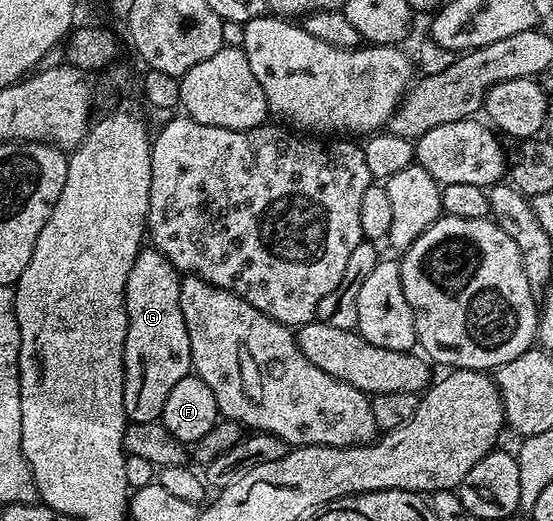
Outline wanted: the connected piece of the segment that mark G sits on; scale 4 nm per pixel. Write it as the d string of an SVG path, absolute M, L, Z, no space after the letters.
M154 248L141 249L140 255L134 260L134 268L130 268L130 276L126 280L126 288L124 289L124 303L126 304L126 312L128 313L128 327L126 328L126 344L124 345L124 416L128 422L155 422L164 413L164 405L166 404L166 396L170 396L170 392L174 388L174 384L178 384L178 380L189 377L192 370L192 353L190 352L190 332L186 332L186 320L182 316L182 304L180 303L180 280L181 275L170 264L170 260L166 260L166 256L162 256Z

